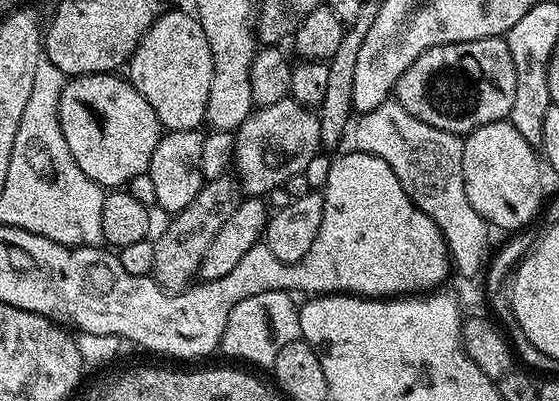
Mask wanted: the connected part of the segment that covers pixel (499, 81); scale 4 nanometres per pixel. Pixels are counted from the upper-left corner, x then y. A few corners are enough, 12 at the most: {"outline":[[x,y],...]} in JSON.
{"outline":[[504,37],[435,45],[394,90],[467,135],[514,107]]}

